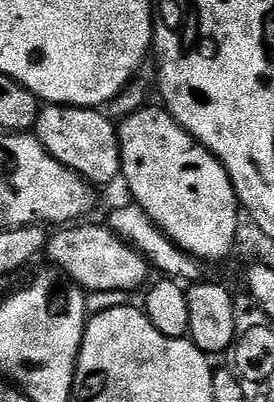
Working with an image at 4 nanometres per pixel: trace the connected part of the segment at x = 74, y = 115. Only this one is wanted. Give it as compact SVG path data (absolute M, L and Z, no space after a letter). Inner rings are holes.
M43 104L38 111L38 121L32 130L39 143L64 167L68 167L76 175L83 177L95 187L110 185L122 175L122 145L118 141L118 125L109 121L101 108L86 109L83 105L51 105Z

